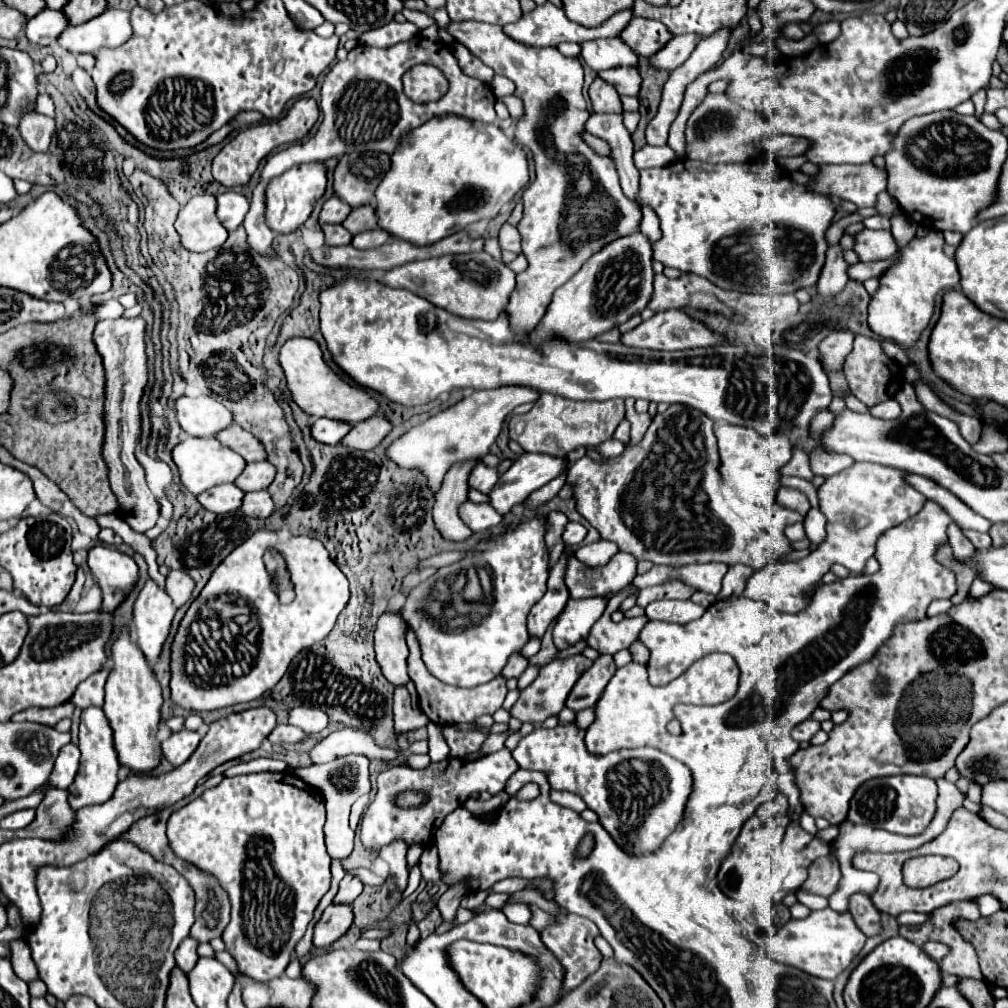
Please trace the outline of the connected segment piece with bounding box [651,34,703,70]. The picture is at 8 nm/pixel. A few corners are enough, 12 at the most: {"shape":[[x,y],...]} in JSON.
{"shape":[[701,34],[673,36],[651,64],[675,70],[681,66]]}

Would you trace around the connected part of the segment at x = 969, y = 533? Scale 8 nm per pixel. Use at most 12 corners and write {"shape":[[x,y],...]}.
{"shape":[[963,530],[971,544],[981,550],[991,546],[989,534]]}

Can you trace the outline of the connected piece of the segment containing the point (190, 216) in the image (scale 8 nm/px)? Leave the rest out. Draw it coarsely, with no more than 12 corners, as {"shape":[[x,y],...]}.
{"shape":[[195,196],[175,230],[189,252],[217,250],[227,230],[215,196]]}

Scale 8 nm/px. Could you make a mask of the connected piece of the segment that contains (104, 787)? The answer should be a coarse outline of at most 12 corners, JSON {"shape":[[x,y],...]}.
{"shape":[[103,708],[79,724],[79,774],[69,804],[79,810],[113,796],[119,758]]}

